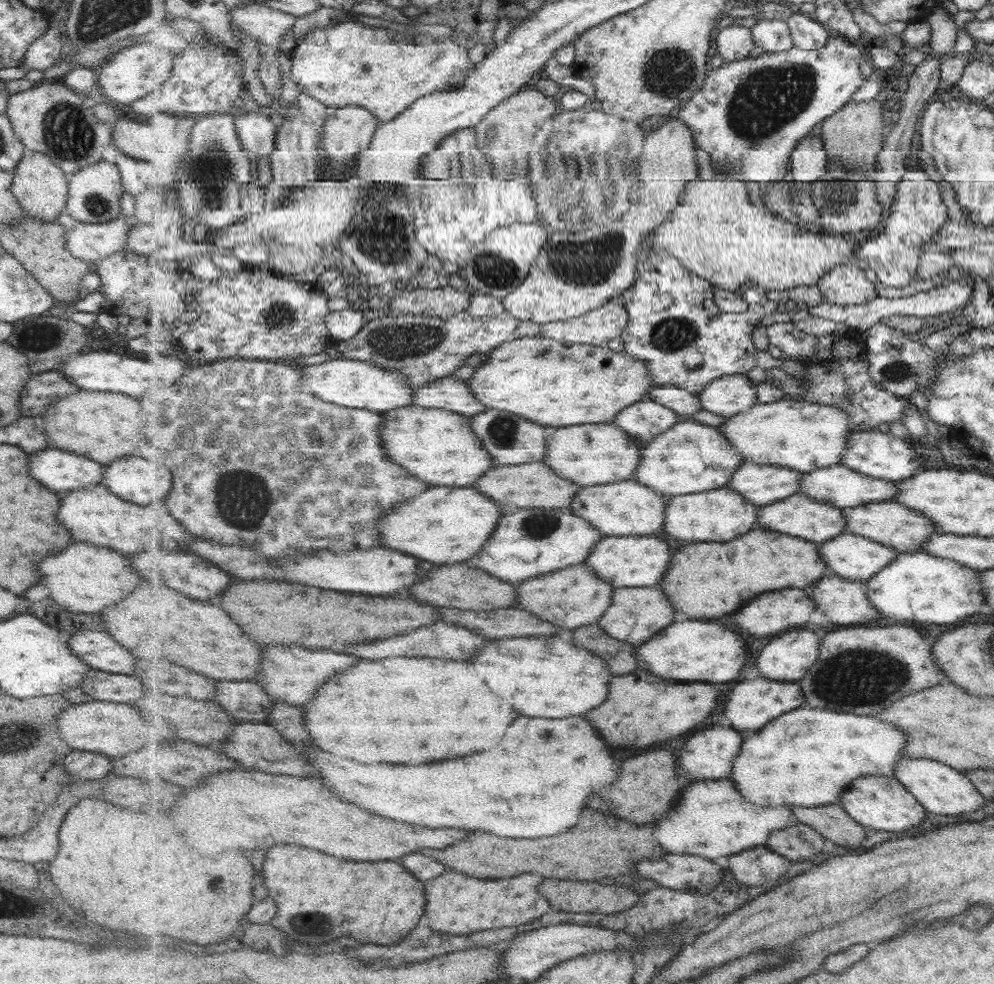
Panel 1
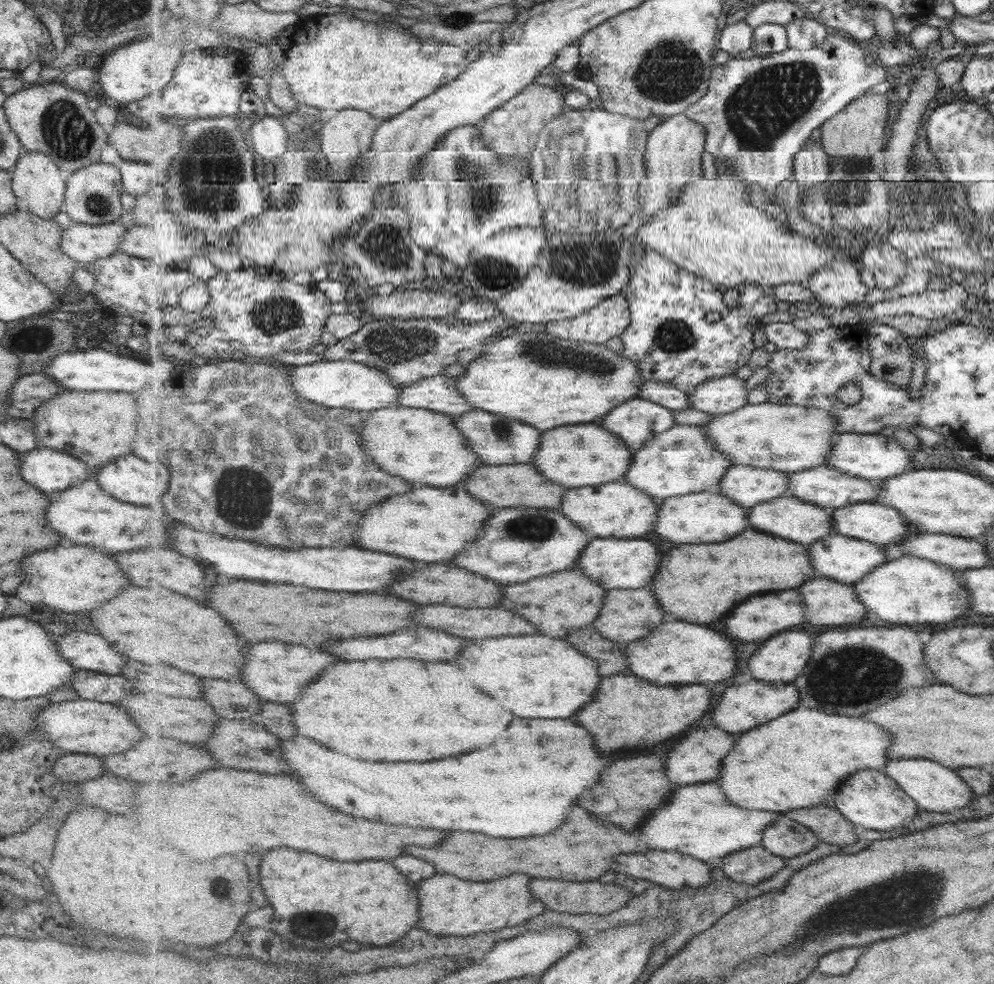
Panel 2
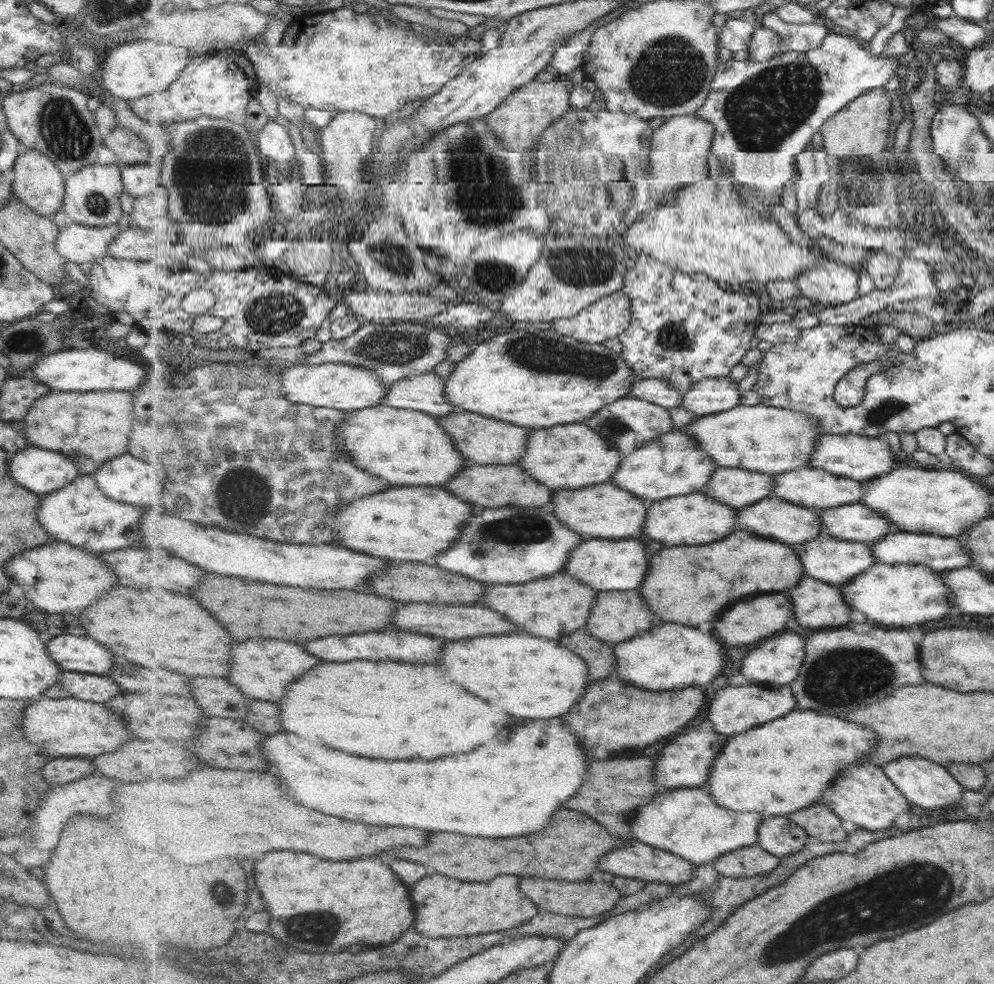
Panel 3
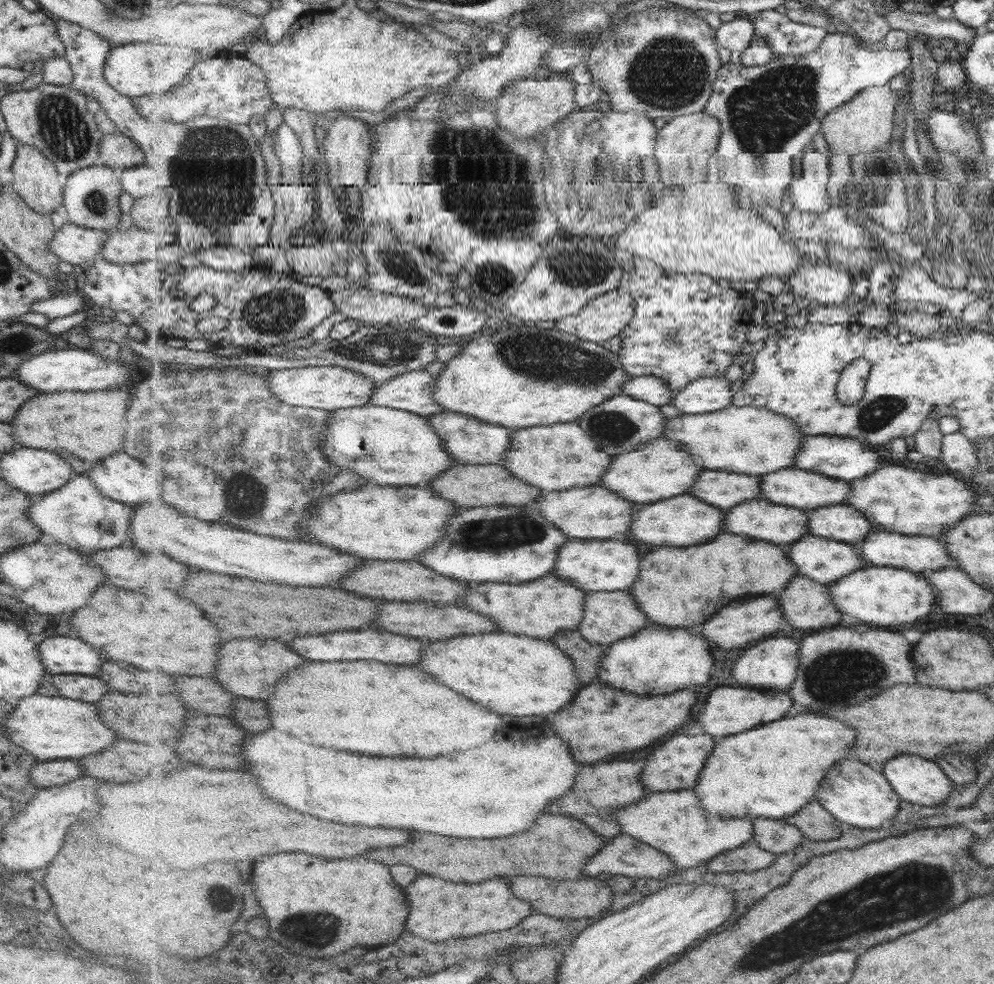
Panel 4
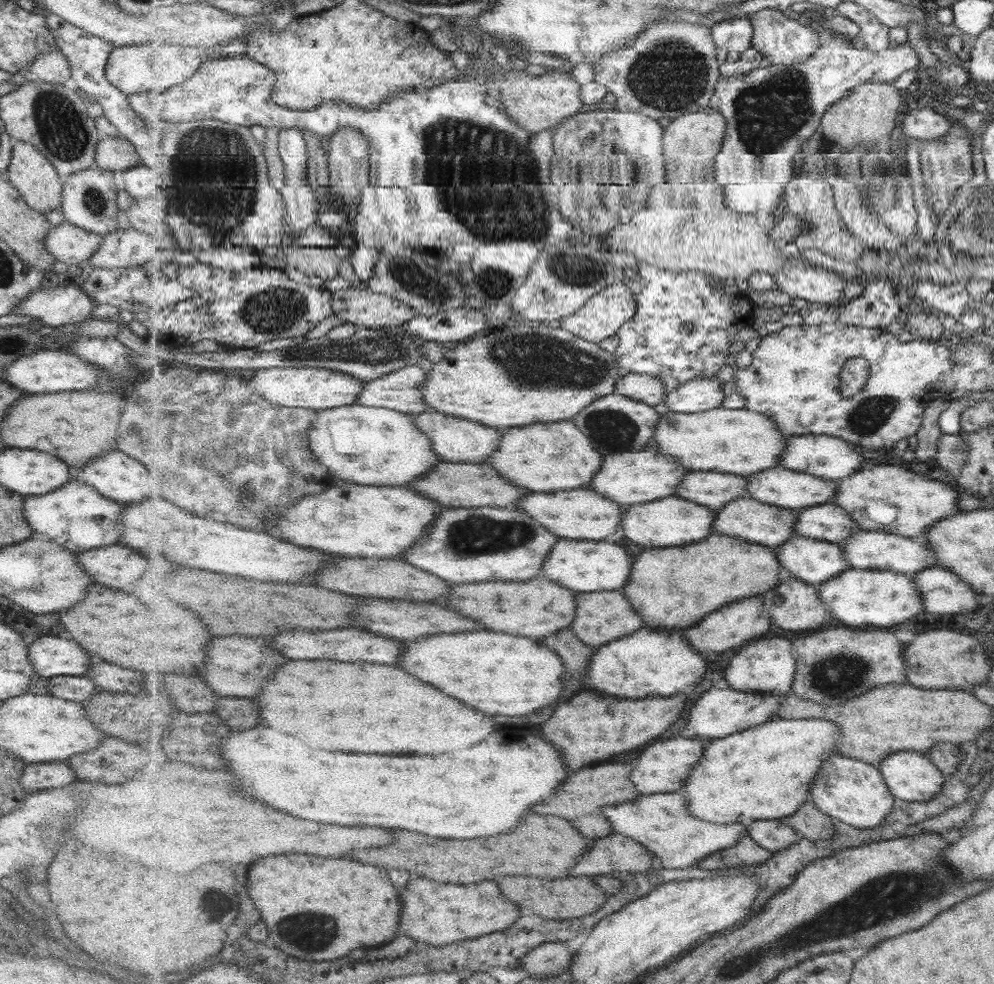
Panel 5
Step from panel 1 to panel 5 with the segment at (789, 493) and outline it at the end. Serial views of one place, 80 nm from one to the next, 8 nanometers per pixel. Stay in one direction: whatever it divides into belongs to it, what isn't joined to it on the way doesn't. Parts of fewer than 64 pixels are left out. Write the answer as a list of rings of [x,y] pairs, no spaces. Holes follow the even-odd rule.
[[[690,472],[675,495],[717,512],[739,498],[752,498],[746,482],[745,477],[735,474]]]

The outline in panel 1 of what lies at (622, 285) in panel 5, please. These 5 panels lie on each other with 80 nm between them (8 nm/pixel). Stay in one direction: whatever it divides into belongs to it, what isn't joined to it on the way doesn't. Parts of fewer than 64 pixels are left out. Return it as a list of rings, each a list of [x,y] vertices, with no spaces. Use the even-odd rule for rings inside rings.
[[[617,297],[583,316],[545,323],[541,325],[539,335],[561,343],[589,343],[607,347],[610,340],[622,336],[629,321],[624,299]]]

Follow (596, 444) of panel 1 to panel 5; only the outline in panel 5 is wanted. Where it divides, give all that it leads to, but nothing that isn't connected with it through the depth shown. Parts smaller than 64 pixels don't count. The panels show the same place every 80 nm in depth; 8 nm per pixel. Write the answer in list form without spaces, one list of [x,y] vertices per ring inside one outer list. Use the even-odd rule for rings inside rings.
[[[573,420],[559,422],[537,422],[527,426],[511,427],[503,430],[501,444],[489,460],[501,478],[507,478],[513,484],[528,491],[551,492],[588,488],[604,465],[604,455],[592,444],[588,437]]]

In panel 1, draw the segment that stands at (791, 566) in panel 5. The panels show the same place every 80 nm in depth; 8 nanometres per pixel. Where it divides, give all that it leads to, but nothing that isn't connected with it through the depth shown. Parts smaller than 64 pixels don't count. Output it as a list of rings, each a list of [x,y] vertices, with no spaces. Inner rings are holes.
[[[845,532],[819,545],[830,574],[850,581],[868,581],[897,557],[893,547]]]

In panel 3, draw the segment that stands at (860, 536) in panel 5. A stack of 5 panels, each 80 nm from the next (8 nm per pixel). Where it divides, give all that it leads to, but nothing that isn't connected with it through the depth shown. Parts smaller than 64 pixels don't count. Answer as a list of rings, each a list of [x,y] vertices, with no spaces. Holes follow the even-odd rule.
[[[892,530],[885,538],[872,544],[871,548],[879,563],[888,565],[895,563],[925,565],[938,573],[945,570],[969,567],[972,564],[972,559],[965,550],[965,547],[953,537]]]

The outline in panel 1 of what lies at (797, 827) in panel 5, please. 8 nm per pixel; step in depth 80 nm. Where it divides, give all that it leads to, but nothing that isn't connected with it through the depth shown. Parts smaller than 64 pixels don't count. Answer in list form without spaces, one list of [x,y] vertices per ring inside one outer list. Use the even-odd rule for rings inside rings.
[[[838,803],[816,807],[794,806],[792,811],[796,821],[811,826],[834,844],[861,849],[861,844],[867,838],[866,828],[851,818],[848,811]]]

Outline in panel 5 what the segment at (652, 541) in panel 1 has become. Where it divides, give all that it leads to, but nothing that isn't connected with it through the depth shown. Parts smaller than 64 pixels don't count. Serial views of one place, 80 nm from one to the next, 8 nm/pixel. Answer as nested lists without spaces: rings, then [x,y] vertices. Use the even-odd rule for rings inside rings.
[[[560,538],[546,557],[543,575],[561,586],[575,590],[577,594],[597,590],[621,590],[627,586],[631,574],[631,556],[629,549],[619,543]]]

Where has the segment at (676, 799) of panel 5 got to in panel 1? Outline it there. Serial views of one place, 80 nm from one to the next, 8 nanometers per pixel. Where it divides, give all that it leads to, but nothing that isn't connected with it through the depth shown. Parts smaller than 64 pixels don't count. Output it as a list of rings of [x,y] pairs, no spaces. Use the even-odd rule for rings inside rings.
[[[731,779],[686,783],[680,798],[675,810],[655,828],[657,840],[669,853],[729,858],[748,849],[767,846],[773,831],[784,830],[796,821],[792,807],[747,802]]]

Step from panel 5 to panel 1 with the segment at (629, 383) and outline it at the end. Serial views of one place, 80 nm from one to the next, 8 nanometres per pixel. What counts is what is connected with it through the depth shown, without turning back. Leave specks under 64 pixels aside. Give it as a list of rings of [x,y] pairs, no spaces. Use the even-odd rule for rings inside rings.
[[[654,384],[648,398],[675,411],[680,420],[691,420],[692,416],[703,409],[700,398],[696,393],[672,385]]]

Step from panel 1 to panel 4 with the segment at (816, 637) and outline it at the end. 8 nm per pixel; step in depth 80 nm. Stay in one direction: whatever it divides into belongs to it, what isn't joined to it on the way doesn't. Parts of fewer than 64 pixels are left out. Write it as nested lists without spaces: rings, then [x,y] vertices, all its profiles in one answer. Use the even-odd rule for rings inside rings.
[[[785,636],[783,638],[769,638],[765,642],[759,642],[757,646],[749,648],[737,660],[733,676],[743,687],[757,690],[769,690],[769,688],[773,688],[773,691],[787,690],[787,688],[791,688],[791,684],[797,678],[799,664],[801,664],[799,642],[795,638],[785,638]]]

